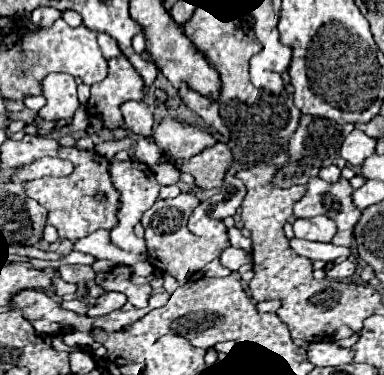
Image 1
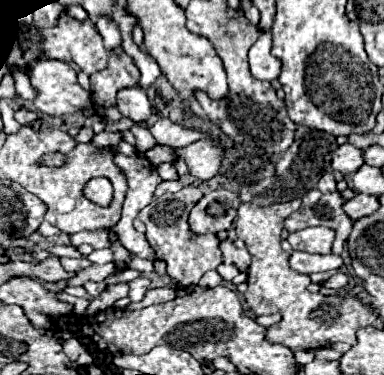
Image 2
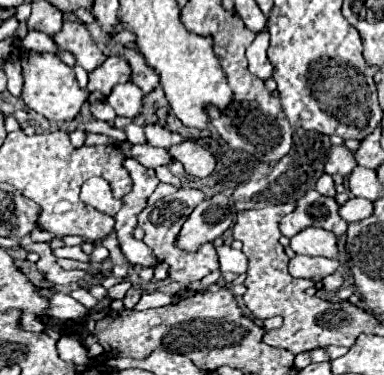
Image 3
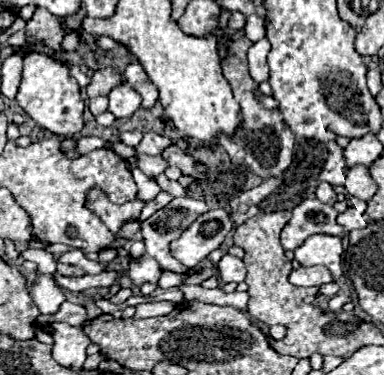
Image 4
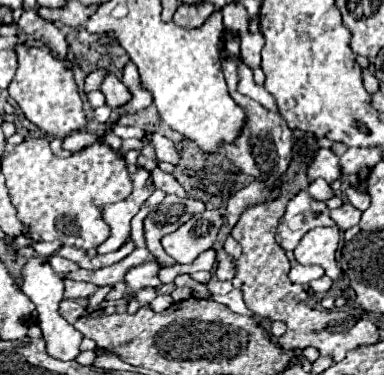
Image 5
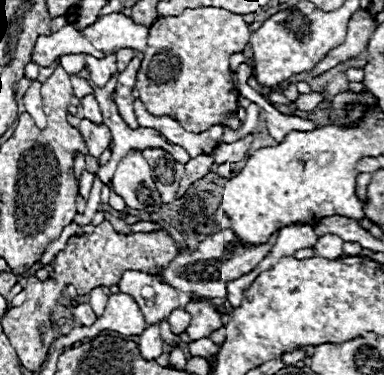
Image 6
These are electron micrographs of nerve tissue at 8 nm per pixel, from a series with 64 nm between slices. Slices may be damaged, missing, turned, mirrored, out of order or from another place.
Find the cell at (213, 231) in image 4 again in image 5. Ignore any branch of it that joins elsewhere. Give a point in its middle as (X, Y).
(197, 235)

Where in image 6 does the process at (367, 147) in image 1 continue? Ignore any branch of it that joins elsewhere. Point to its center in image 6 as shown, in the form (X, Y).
(203, 320)

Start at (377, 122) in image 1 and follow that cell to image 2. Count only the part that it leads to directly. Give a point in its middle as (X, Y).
(368, 140)

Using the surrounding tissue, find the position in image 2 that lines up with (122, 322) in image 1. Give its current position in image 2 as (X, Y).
(125, 313)

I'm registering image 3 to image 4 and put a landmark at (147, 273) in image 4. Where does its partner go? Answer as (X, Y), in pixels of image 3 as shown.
(145, 267)

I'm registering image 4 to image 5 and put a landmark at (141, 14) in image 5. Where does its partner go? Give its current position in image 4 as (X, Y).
(143, 20)

